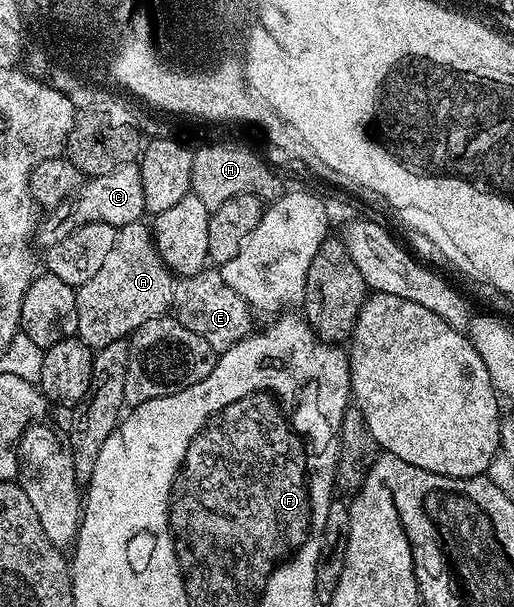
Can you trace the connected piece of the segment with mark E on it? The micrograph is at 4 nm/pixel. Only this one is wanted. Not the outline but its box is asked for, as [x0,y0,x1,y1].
[172,267,254,351]

